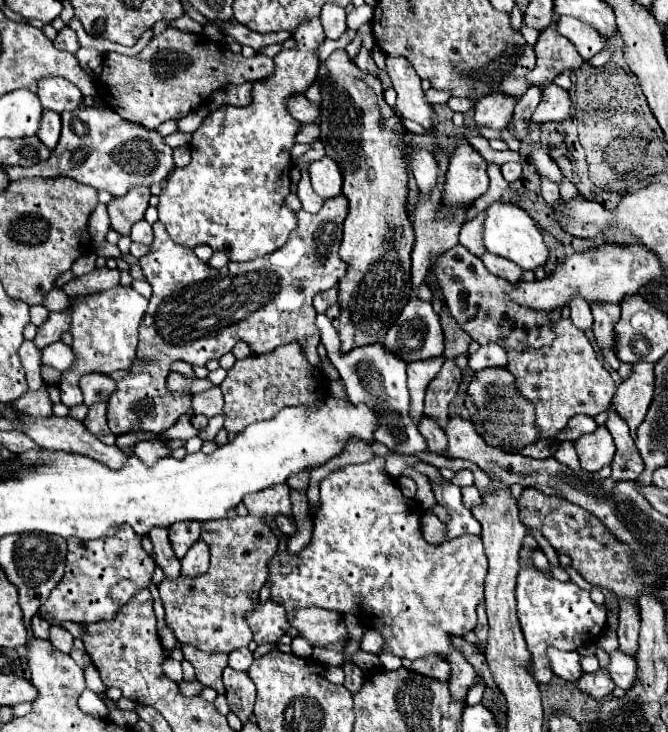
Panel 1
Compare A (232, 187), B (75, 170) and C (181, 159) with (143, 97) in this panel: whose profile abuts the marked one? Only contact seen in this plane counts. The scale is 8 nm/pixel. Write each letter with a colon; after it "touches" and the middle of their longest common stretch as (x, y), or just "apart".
A: touches (268, 76)
B: touches (128, 120)
C: apart

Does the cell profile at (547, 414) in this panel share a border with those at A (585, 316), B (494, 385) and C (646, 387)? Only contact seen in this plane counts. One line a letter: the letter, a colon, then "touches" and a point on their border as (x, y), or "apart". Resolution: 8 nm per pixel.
A: touches (575, 325)
B: touches (524, 399)
C: touches (613, 395)

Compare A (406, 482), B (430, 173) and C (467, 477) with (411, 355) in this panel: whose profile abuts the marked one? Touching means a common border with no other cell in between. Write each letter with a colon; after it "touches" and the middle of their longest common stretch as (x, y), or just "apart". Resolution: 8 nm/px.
A: apart
B: apart
C: apart

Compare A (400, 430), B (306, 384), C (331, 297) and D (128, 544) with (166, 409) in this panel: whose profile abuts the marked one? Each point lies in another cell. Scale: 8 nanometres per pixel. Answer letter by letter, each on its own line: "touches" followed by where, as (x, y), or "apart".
A: touches (317, 328)
B: touches (286, 344)
C: touches (317, 293)
D: apart

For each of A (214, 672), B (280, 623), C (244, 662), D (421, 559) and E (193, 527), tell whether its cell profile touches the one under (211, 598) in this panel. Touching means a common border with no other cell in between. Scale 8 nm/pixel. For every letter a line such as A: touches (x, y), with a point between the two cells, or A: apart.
A: touches (204, 650)
B: touches (245, 619)
C: touches (238, 648)
D: touches (269, 563)
E: touches (200, 530)

